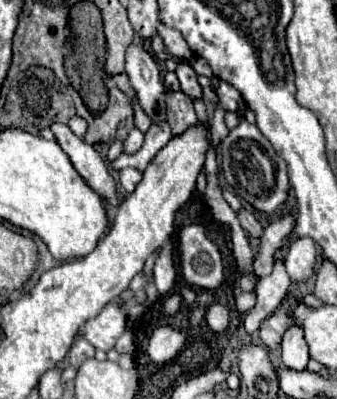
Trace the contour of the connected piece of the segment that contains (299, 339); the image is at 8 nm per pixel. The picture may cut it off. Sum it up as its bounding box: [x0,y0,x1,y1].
[280,323,310,371]

